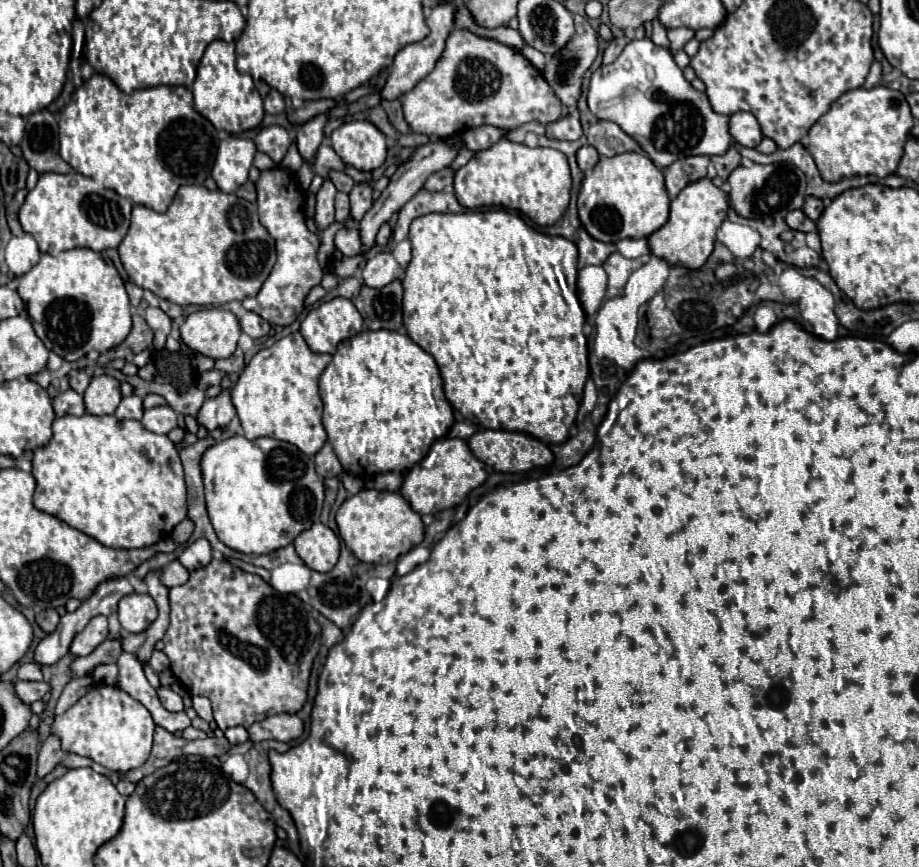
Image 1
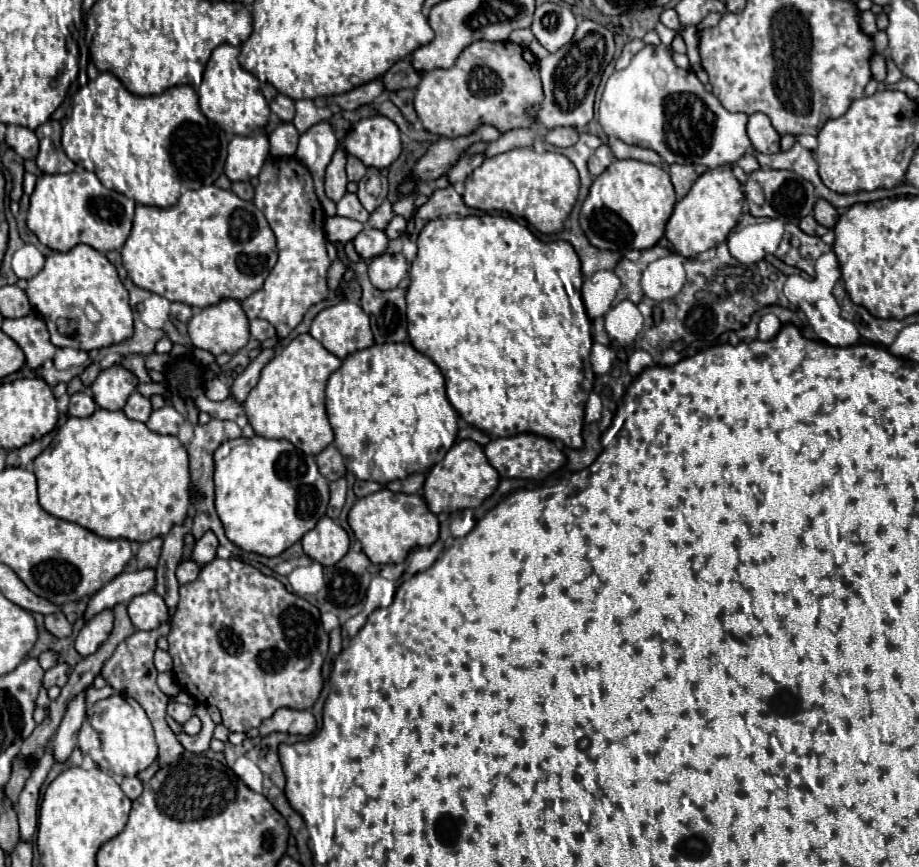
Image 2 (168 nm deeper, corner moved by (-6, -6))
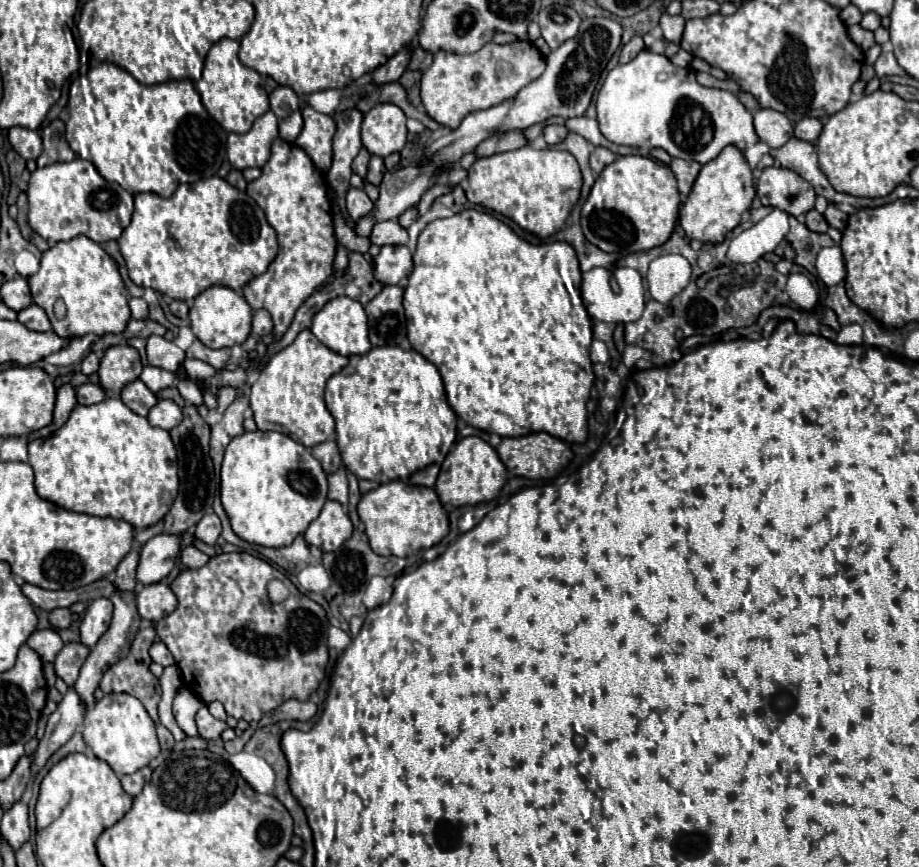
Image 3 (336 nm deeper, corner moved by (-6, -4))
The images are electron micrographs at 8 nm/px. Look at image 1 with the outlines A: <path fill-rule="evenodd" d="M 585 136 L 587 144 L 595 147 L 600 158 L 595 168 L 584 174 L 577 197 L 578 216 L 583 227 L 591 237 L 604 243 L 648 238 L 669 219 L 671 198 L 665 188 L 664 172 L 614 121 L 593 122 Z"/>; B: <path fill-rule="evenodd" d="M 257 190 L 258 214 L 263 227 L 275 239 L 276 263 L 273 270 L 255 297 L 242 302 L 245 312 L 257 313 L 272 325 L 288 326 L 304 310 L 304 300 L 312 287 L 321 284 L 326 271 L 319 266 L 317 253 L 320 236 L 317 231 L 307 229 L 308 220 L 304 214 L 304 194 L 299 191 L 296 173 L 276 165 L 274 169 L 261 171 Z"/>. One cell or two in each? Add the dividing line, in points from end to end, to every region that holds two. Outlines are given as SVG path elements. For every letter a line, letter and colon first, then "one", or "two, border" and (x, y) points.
A: two, border (643, 153), (628, 150), (612, 156), (600, 157)
B: one

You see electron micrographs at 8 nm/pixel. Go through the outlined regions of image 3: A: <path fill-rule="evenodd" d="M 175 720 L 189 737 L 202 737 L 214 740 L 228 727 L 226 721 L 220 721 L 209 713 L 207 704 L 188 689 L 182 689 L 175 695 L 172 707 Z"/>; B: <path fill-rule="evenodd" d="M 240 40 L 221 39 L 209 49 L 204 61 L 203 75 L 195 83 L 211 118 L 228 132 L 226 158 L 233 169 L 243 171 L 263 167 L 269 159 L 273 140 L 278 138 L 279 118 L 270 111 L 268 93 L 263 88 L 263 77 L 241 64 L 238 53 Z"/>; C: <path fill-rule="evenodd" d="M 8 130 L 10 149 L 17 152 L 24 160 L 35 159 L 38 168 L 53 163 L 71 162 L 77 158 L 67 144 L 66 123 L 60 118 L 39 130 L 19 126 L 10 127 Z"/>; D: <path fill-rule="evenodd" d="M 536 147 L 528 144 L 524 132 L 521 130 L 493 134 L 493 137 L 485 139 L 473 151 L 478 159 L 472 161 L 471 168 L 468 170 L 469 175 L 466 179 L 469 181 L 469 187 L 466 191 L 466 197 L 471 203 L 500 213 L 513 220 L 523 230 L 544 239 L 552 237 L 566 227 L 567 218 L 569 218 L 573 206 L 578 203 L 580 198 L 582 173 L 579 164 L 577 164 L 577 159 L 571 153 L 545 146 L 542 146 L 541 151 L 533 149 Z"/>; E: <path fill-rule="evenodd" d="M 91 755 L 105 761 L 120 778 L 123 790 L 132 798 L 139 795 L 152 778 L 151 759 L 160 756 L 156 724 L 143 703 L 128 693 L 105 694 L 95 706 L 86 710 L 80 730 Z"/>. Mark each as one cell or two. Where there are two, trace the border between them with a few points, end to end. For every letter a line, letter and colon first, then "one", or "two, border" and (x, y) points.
A: two, border (204, 704), (195, 713), (195, 726), (198, 735)
B: two, border (269, 111), (267, 110), (261, 114), (245, 132), (228, 132)
C: two, border (39, 130), (42, 149), (37, 159)
D: two, border (528, 144), (512, 150), (482, 156), (478, 159)
E: two, border (150, 766), (142, 766), (133, 772), (119, 776)

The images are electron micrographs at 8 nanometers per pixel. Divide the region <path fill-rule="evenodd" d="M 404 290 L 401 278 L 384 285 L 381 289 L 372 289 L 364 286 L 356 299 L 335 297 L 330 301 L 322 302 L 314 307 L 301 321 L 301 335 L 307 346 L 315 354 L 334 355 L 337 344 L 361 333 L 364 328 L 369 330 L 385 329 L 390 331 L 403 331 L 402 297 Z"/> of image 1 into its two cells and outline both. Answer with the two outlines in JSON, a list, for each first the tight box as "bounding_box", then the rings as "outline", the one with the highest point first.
[{"bounding_box":[352,278,403,331],"outline":[[[397,278],[381,289],[364,286],[352,302],[361,314],[364,328],[403,331],[403,295],[402,280]]]},{"bounding_box":[301,297,364,355],"outline":[[[335,297],[311,309],[301,321],[301,335],[315,354],[334,355],[337,344],[364,330],[364,321],[352,300]]]}]

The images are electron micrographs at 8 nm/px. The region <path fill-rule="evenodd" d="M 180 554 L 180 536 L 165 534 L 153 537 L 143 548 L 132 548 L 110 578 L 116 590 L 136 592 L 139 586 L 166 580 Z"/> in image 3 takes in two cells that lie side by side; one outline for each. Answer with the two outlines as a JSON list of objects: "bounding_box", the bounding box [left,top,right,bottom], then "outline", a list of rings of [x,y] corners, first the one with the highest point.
[{"bounding_box":[136,534,180,586],"outline":[[[165,534],[153,537],[140,548],[136,581],[139,586],[166,580],[180,554],[180,536]]]},{"bounding_box":[110,548,140,592],"outline":[[[132,548],[131,552],[123,558],[116,571],[112,572],[110,578],[116,590],[122,592],[136,592],[139,584],[136,581],[136,570],[139,563],[140,550]]]}]

